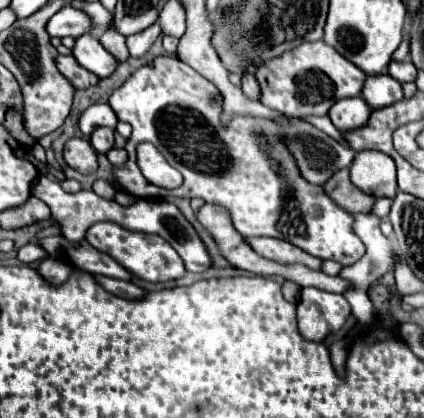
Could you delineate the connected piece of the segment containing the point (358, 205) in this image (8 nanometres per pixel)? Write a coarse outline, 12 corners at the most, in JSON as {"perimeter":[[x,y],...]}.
{"perimeter":[[338,170],[326,194],[346,212],[370,212],[376,198],[350,182],[350,170]]}

